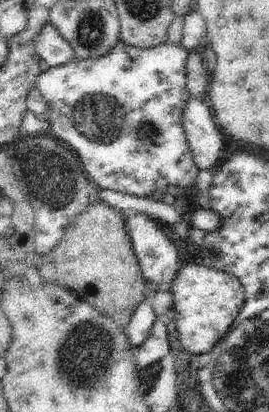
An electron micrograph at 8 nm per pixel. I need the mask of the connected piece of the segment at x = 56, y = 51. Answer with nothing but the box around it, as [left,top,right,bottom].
[38,23,77,68]

